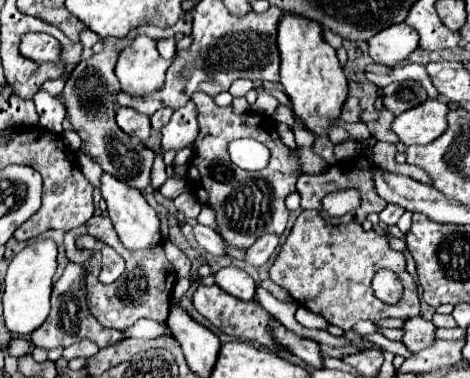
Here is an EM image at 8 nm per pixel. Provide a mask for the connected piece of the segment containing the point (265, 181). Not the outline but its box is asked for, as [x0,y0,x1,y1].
[189,92,299,248]

